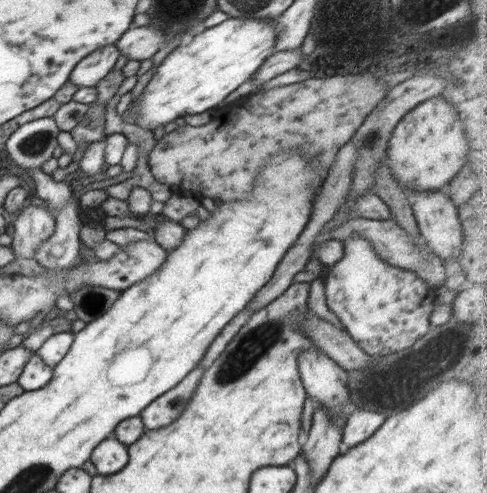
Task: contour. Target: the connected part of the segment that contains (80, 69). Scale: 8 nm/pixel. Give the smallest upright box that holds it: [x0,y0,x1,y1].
[69,44,120,88]

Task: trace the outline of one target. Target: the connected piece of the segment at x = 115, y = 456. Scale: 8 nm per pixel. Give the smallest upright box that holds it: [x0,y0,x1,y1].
[91,437,129,477]

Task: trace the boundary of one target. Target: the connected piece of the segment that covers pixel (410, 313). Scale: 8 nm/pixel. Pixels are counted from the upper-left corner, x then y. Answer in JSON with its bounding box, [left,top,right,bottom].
[324,234,433,356]

